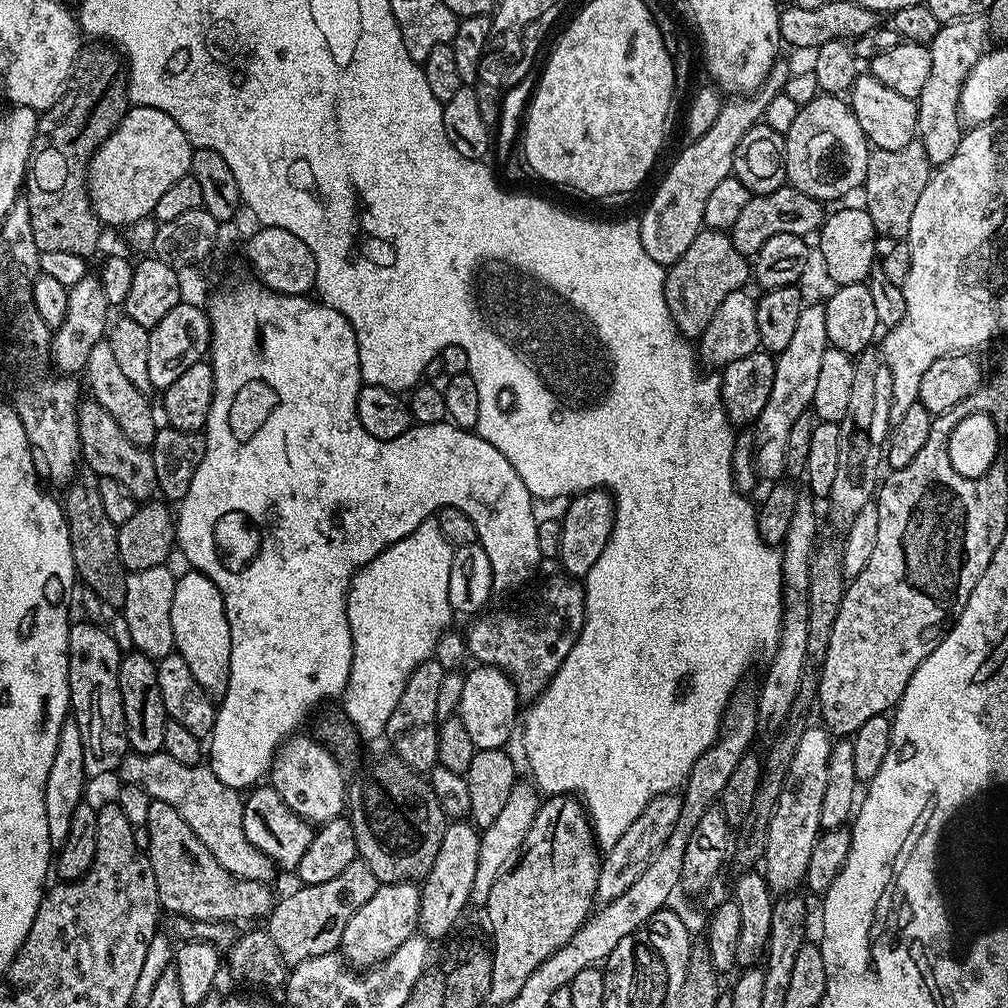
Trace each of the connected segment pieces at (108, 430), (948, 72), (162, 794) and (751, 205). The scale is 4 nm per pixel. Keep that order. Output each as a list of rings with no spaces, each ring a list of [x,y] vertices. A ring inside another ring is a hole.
[[[88,398],[81,403],[78,409],[80,422],[80,454],[83,463],[88,463],[88,468],[96,472],[97,477],[105,476],[111,480],[122,482],[126,490],[138,502],[148,502],[157,495],[156,475],[154,474],[154,462],[151,451],[137,447],[130,442],[122,430],[118,430],[118,424],[106,410],[95,400]],[[153,495],[153,496],[152,496]]]
[[[983,15],[941,23],[934,42],[930,45],[930,78],[922,86],[922,94],[916,109],[916,131],[922,142],[929,165],[939,166],[950,162],[958,150],[962,135],[960,95],[972,68],[985,55],[984,36],[988,32],[988,20]]]
[[[155,752],[149,756],[129,754],[120,764],[118,776],[121,776],[121,781],[124,784],[143,785],[153,800],[161,800],[170,806],[174,806],[174,810],[178,810],[178,814],[182,814],[182,818],[186,818],[190,830],[194,830],[194,834],[198,834],[198,838],[202,838],[206,850],[210,850],[210,854],[214,854],[214,858],[218,858],[218,862],[223,868],[230,870],[242,880],[270,881],[274,864],[267,853],[260,851],[249,840],[249,836],[244,829],[244,800],[241,793],[220,781],[213,774],[211,767],[202,767],[184,765],[182,762],[178,762],[160,752]]]
[[[785,186],[774,190],[770,194],[762,194],[761,196],[753,195],[747,202],[742,214],[738,214],[738,222],[734,222],[734,226],[730,230],[730,237],[733,247],[745,258],[755,257],[756,253],[762,250],[762,246],[766,242],[770,242],[770,238],[774,238],[774,234],[794,234],[795,236],[807,237],[808,232],[815,233],[819,229],[825,215],[825,209],[821,201],[813,200],[802,192],[791,186]]]

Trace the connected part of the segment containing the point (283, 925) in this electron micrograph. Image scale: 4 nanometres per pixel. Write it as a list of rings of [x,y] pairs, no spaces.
[[[357,858],[342,874],[318,885],[305,884],[297,892],[275,901],[266,917],[266,931],[285,965],[295,966],[307,959],[333,954],[339,949],[346,922],[374,898],[378,882],[363,860]]]

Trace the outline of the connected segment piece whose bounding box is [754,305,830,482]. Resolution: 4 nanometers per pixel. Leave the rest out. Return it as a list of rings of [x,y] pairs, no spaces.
[[[801,307],[798,327],[794,329],[794,338],[790,338],[790,346],[786,346],[786,350],[775,357],[774,386],[770,386],[770,398],[766,398],[766,406],[762,406],[762,414],[754,425],[754,465],[757,474],[767,482],[779,481],[784,476],[786,438],[790,438],[790,426],[811,409],[822,354],[829,346],[823,307]]]

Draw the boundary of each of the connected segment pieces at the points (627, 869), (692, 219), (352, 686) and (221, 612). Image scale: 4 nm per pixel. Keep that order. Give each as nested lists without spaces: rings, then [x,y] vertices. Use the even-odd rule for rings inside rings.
[[[672,790],[662,792],[648,801],[642,814],[638,814],[638,818],[634,818],[634,822],[630,822],[626,834],[622,834],[622,838],[618,838],[618,842],[614,842],[614,846],[603,853],[605,855],[604,865],[598,868],[598,873],[594,878],[597,901],[613,900],[638,880],[646,870],[646,866],[650,866],[653,856],[664,844],[670,830],[674,830],[674,822],[678,820],[681,810],[680,796]]]
[[[783,62],[773,64],[760,89],[749,98],[734,98],[730,104],[721,103],[718,118],[714,118],[714,126],[710,126],[702,138],[685,143],[685,148],[677,154],[676,161],[661,178],[644,216],[639,217],[642,246],[646,254],[654,258],[654,262],[671,266],[677,264],[686,250],[690,250],[690,242],[694,242],[696,235],[704,228],[706,198],[710,198],[710,193],[718,187],[718,182],[732,175],[734,150],[738,150],[742,134],[761,123],[766,106],[770,106],[770,98],[784,91],[784,83],[789,75],[790,68]]]
[[[429,518],[423,520],[410,534],[406,534],[406,538],[402,538],[398,542],[388,545],[387,548],[381,550],[368,564],[363,564],[352,575],[352,582],[348,586],[348,625],[350,626],[350,634],[352,635],[352,665],[348,674],[348,685],[344,687],[342,693],[342,710],[347,713],[348,719],[355,724],[357,731],[367,740],[376,740],[385,735],[390,722],[390,714],[394,714],[394,706],[398,706],[398,698],[402,698],[402,690],[406,686],[406,682],[410,678],[410,674],[422,662],[433,659],[436,644],[439,643],[444,633],[449,631],[448,624],[454,617],[454,609],[450,602],[450,566],[452,565],[452,554],[454,545],[444,537],[444,531],[441,530],[439,523],[435,519]]]
[[[188,570],[185,576],[181,575],[174,586],[174,602],[170,602],[170,626],[174,626],[175,651],[190,666],[194,678],[198,678],[198,686],[202,686],[212,698],[223,697],[228,689],[228,675],[230,674],[230,622],[226,622],[226,610],[224,599],[206,578],[204,573],[195,570]]]

